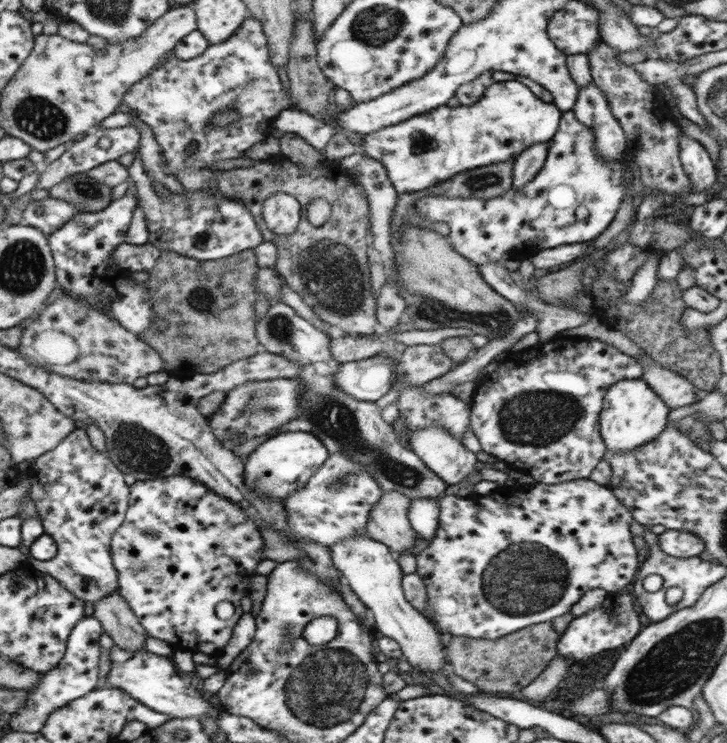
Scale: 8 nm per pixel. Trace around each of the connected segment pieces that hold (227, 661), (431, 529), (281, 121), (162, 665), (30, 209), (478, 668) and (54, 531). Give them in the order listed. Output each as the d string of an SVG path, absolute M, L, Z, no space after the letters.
M251 612L238 620L234 628L229 644L223 649L222 654L218 655L218 664L222 670L231 666L235 658L240 655L252 642L256 629L255 618Z
M432 498L410 499L409 523L417 532L417 536L424 538L428 543L436 536L439 512L439 504Z
M294 108L282 110L273 124L273 129L274 137L280 137L280 134L296 134L319 151L324 150L328 140L335 135L335 129L325 124L324 121Z
M112 646L108 658L111 661L110 671L106 676L108 684L127 692L133 700L148 706L151 710L172 718L195 718L202 715L212 716L216 721L222 706L210 706L209 701L204 700L202 693L196 690L195 683L184 681L178 675L178 668L171 657L152 654L144 650L128 652L120 646Z
M52 197L31 200L26 209L22 211L22 221L19 225L38 228L50 236L78 213L76 206L64 200Z
M552 622L538 623L497 640L454 636L445 650L453 672L478 686L482 692L512 693L528 686L558 655L560 636L554 631Z
M76 427L56 448L35 459L30 477L31 499L36 503L44 532L56 541L58 550L56 556L45 563L28 556L27 564L36 571L52 576L75 598L84 602L95 603L118 590L110 543L112 535L123 523L129 505L130 485L124 481L124 473L114 466L107 454L94 449L86 429Z

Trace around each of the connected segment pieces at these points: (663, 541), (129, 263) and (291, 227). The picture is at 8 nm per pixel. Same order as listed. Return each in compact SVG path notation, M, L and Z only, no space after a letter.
M667 530L657 536L657 542L668 556L690 558L705 554L706 544L691 532Z
M149 241L143 245L124 242L114 250L112 259L118 268L128 270L131 273L136 271L149 272L155 266L161 252L162 250Z
M285 192L270 195L262 207L264 223L278 239L289 237L297 230L301 220L300 211L298 200Z

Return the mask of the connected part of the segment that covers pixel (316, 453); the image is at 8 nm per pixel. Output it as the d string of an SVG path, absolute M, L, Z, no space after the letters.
M284 432L265 440L244 462L246 485L270 499L283 502L290 493L303 489L310 477L324 464L329 452L322 441L309 432Z

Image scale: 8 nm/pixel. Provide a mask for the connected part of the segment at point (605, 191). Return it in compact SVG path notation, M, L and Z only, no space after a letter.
M564 112L556 135L549 140L543 168L524 188L510 189L504 195L488 200L430 195L426 192L416 201L416 212L420 214L422 220L445 223L451 229L448 237L451 246L476 265L502 264L510 258L518 260L530 258L547 248L591 242L609 228L620 208L619 204L627 196L626 181L622 175L625 168L620 161L614 164L599 158L594 142L596 142L594 132L578 121L574 112Z

